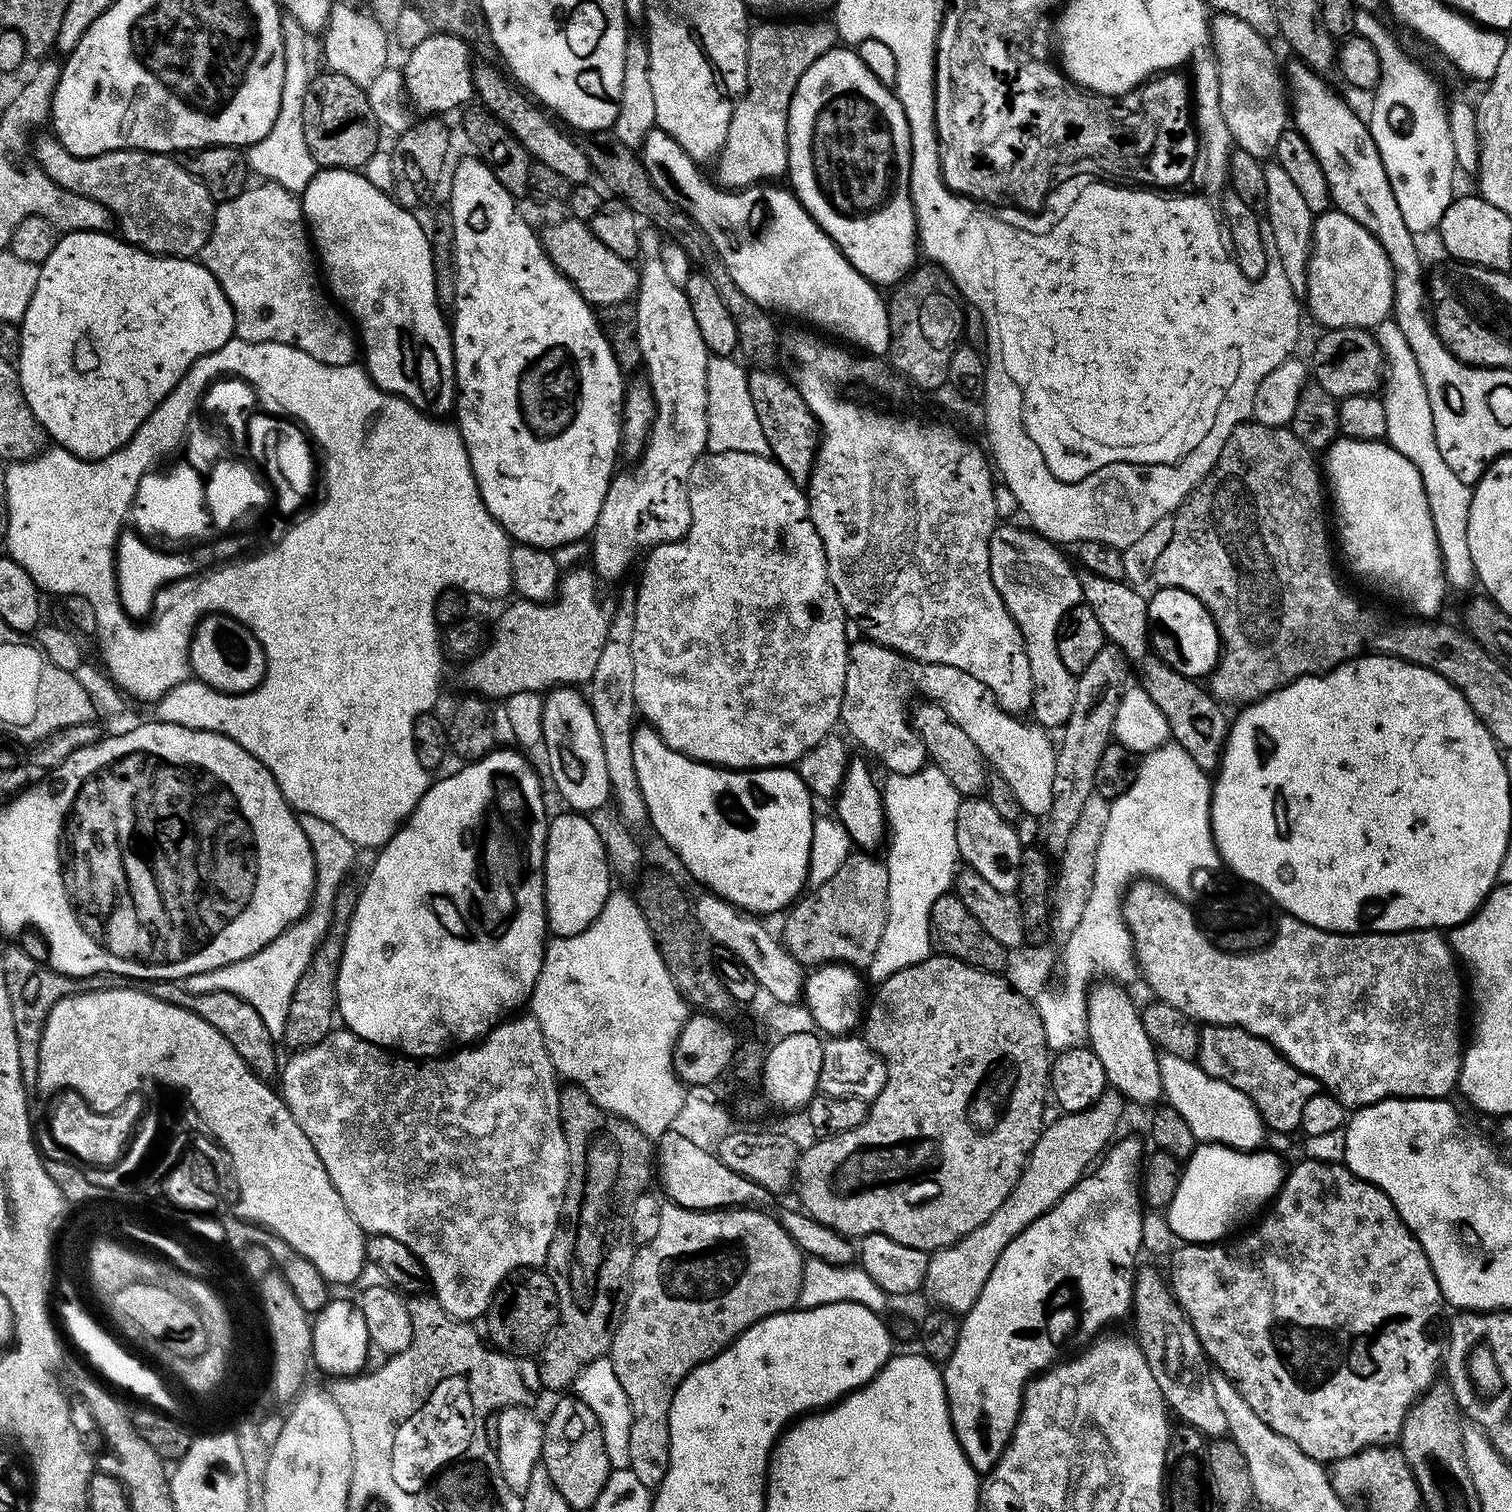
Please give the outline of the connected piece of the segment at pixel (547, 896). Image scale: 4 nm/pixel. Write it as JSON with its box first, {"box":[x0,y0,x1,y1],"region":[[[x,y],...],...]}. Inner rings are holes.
{"box":[544,810,610,937],"region":[[[563,810],[546,824],[548,837],[544,851],[544,915],[548,917],[548,931],[553,937],[573,936],[586,930],[598,918],[602,906],[608,900],[610,869],[605,837],[591,824],[587,815]]]}

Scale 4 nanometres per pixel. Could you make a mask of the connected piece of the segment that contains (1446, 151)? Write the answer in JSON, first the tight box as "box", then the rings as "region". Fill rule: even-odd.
{"box":[1359,15,1458,234],"region":[[[1375,15],[1359,21],[1359,35],[1364,36],[1378,50],[1380,59],[1380,81],[1374,89],[1376,97],[1372,100],[1372,117],[1367,117],[1368,129],[1372,132],[1374,142],[1378,146],[1378,154],[1382,154],[1382,166],[1386,166],[1386,174],[1390,178],[1390,186],[1394,190],[1394,198],[1398,198],[1398,210],[1402,210],[1402,218],[1406,226],[1414,234],[1428,232],[1439,225],[1442,214],[1452,205],[1452,179],[1458,175],[1455,160],[1454,141],[1451,138],[1450,122],[1445,101],[1440,101],[1440,88],[1435,75],[1424,80],[1426,84],[1410,88],[1404,82],[1404,72],[1396,72],[1396,64],[1402,64],[1400,58],[1406,58],[1409,53],[1403,47],[1396,45],[1396,40],[1375,20]],[[1402,102],[1414,112],[1414,134],[1390,130],[1386,120],[1386,110],[1390,104]]]}

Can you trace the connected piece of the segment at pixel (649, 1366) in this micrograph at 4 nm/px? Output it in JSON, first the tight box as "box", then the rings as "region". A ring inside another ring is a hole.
{"box":[610,1202,806,1490],"region":[[[671,1202],[661,1203],[662,1223],[658,1226],[658,1234],[649,1244],[639,1245],[635,1249],[633,1266],[630,1279],[630,1287],[627,1289],[628,1298],[625,1302],[623,1316],[620,1317],[616,1331],[613,1334],[610,1359],[614,1366],[614,1374],[618,1374],[618,1382],[622,1390],[626,1390],[626,1398],[632,1407],[632,1421],[630,1422],[630,1462],[628,1468],[641,1480],[642,1486],[649,1490],[659,1488],[660,1483],[666,1478],[666,1470],[670,1462],[670,1406],[674,1394],[682,1381],[690,1375],[699,1364],[706,1363],[719,1352],[724,1351],[729,1344],[736,1341],[750,1326],[754,1326],[759,1320],[765,1320],[767,1316],[773,1316],[779,1312],[787,1312],[797,1307],[802,1290],[802,1274],[806,1256],[795,1244],[794,1237],[785,1230],[781,1221],[771,1211],[761,1210],[753,1206],[716,1208],[712,1211],[700,1211],[698,1209],[684,1208]]]}

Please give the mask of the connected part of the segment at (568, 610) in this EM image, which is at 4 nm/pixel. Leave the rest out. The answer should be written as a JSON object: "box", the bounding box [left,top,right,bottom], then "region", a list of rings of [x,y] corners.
{"box":[464,566,610,702],"region":[[[584,566],[573,572],[565,571],[555,597],[546,604],[513,599],[513,604],[497,618],[496,629],[493,632],[491,629],[484,647],[467,661],[464,684],[468,690],[504,702],[522,691],[544,694],[557,686],[587,685],[594,666],[598,666],[602,646],[606,646],[610,627],[610,612],[599,600],[596,584],[596,573]]]}

